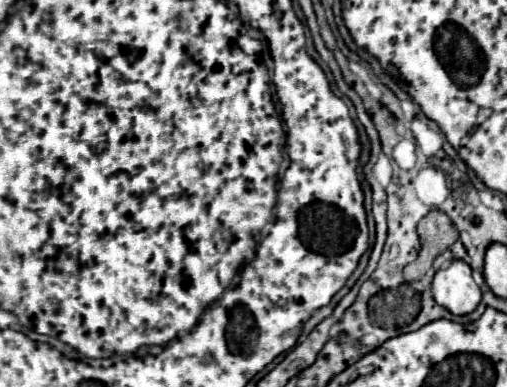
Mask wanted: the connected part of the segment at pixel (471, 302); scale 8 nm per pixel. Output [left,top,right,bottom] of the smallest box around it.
[431,259,481,315]

